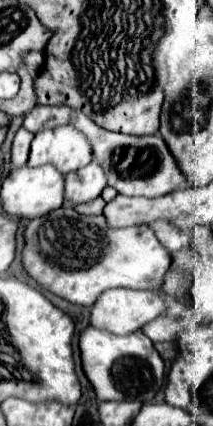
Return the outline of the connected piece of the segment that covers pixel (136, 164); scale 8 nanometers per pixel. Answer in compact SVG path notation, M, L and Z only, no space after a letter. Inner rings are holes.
M37 105L37 107L33 107L25 115L23 127L31 133L37 133L41 129L67 125L67 123L81 129L89 137L89 141L93 145L93 159L97 159L97 163L103 165L105 175L107 175L107 185L115 187L119 193L141 195L141 197L161 197L161 195L167 195L167 193L187 185L185 173L181 171L177 159L171 155L169 147L165 145L165 141L159 133L135 137L135 135L107 131L107 129L95 125L79 109L65 107L65 105Z

